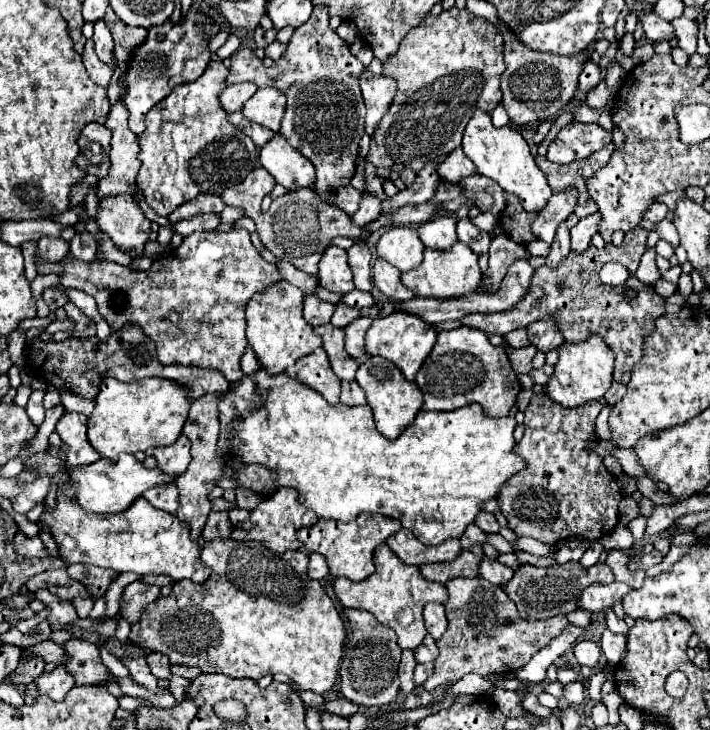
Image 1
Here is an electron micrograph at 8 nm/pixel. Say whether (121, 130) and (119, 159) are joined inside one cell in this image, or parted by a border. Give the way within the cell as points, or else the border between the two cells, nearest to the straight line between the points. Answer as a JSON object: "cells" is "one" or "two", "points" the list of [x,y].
{"cells":"one","points":[[116,145]]}

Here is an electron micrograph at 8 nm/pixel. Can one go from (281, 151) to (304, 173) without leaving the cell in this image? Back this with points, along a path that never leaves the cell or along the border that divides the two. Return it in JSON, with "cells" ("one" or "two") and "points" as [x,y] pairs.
{"cells":"one","points":[[292,164]]}

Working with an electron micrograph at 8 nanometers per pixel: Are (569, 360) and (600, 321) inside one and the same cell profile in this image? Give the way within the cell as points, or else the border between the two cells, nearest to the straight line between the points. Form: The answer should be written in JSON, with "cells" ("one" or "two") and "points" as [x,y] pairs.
{"cells":"two","points":[[565,342],[580,342],[594,333],[600,335],[615,355],[613,381]]}

